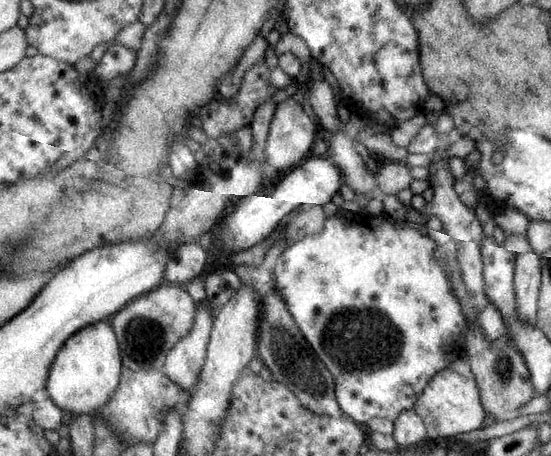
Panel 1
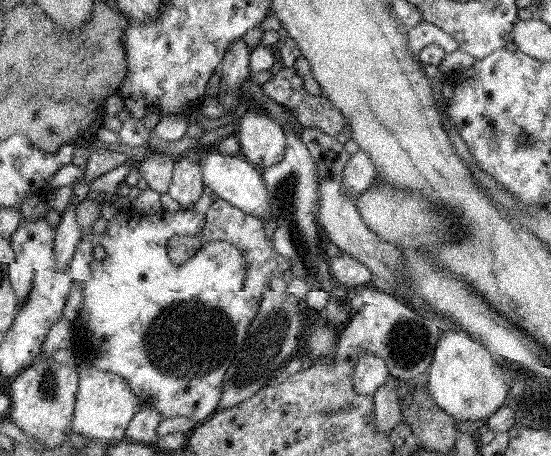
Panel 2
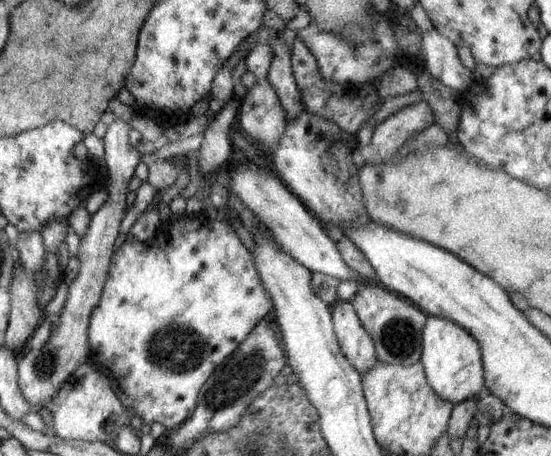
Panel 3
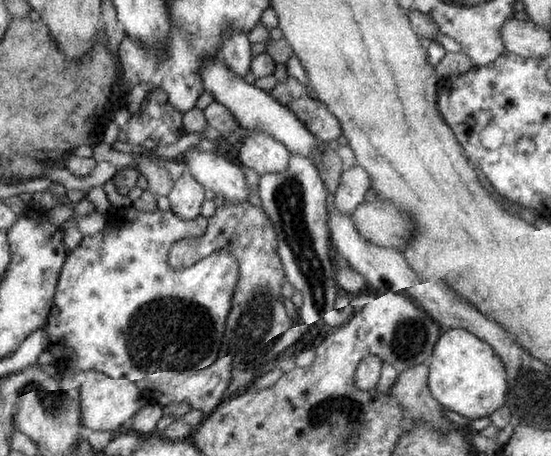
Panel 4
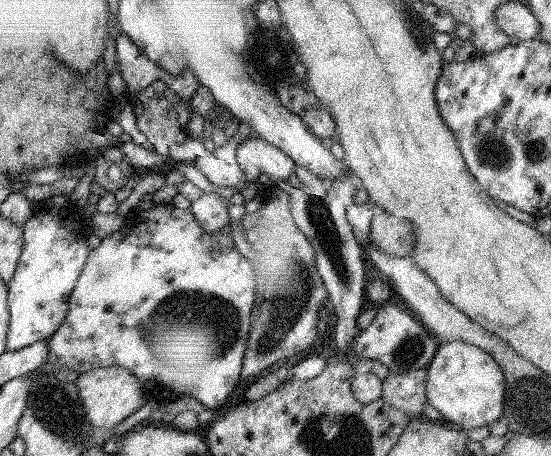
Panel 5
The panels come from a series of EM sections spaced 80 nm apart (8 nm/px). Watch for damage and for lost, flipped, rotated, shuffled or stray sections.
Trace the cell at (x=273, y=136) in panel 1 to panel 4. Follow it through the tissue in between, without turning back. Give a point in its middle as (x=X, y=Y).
(x=262, y=153)

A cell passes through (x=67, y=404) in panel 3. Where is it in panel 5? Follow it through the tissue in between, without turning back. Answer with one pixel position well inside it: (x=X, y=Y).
(x=112, y=394)

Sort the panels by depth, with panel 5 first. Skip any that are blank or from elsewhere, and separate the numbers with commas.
5, 4, 2, 1, 3

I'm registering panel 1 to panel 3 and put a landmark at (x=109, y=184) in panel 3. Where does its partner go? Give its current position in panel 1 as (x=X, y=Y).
(x=454, y=187)

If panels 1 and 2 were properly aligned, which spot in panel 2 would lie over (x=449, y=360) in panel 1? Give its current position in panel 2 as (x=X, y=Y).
(x=101, y=364)

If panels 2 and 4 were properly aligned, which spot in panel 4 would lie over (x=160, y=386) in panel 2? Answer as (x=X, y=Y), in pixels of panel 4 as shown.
(x=159, y=381)

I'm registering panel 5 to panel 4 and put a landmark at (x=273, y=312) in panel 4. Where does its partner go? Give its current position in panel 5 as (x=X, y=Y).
(x=302, y=314)

